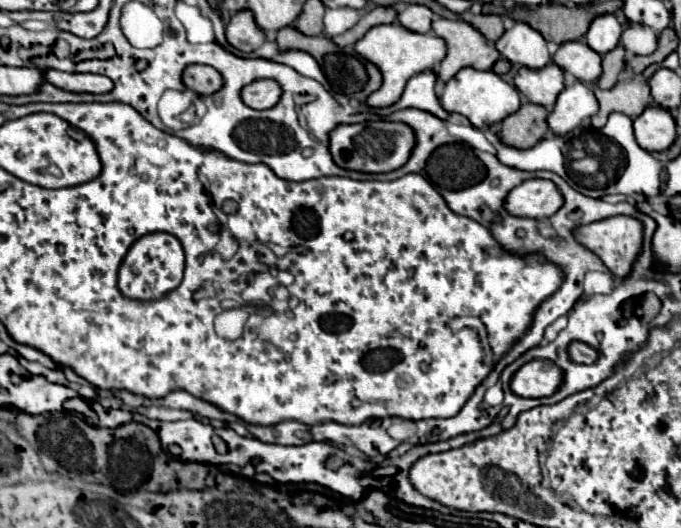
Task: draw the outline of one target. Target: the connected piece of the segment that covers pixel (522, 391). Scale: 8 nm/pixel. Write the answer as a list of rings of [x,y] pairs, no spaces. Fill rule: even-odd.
[[[529,361],[511,377],[517,397],[547,397],[563,383],[563,371],[553,361]]]

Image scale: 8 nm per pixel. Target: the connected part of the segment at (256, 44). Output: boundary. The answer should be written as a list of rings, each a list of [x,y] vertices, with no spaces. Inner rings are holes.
[[[249,11],[235,13],[225,27],[225,35],[231,47],[245,53],[255,51],[265,43],[265,33],[257,29],[257,23],[253,21],[253,13]]]

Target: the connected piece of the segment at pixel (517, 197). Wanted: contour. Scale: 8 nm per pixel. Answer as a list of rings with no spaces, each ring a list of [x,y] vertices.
[[[529,179],[513,187],[505,197],[505,209],[515,217],[551,217],[563,205],[561,193],[551,181]]]

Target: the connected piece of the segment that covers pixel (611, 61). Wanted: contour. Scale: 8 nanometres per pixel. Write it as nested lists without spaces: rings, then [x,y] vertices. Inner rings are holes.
[[[617,45],[613,51],[603,55],[601,63],[603,63],[603,73],[597,79],[597,87],[611,89],[617,83],[619,73],[625,69],[625,49],[621,45]]]

